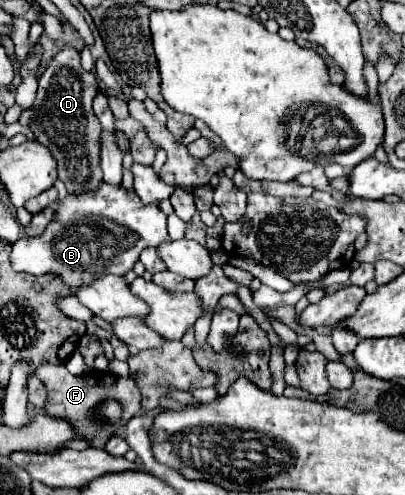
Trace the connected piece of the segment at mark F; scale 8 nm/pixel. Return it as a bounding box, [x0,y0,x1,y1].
[34,363,142,447]

